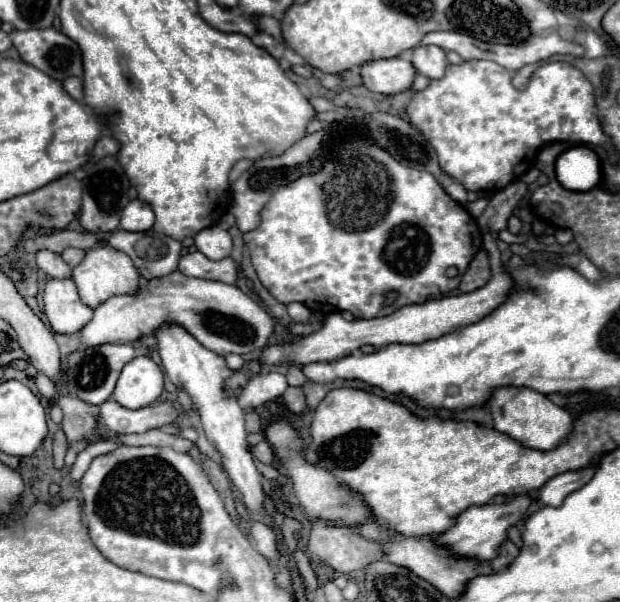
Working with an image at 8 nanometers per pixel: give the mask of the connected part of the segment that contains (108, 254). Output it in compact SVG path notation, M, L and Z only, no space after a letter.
M101 242L101 246L87 250L87 256L81 262L81 266L73 268L73 282L77 284L81 302L85 306L89 306L91 310L95 310L97 306L101 306L103 302L107 302L113 296L121 296L121 294L133 296L133 294L137 294L139 272L135 270L129 256L125 256L123 252L117 252L117 250L109 248L105 242Z

